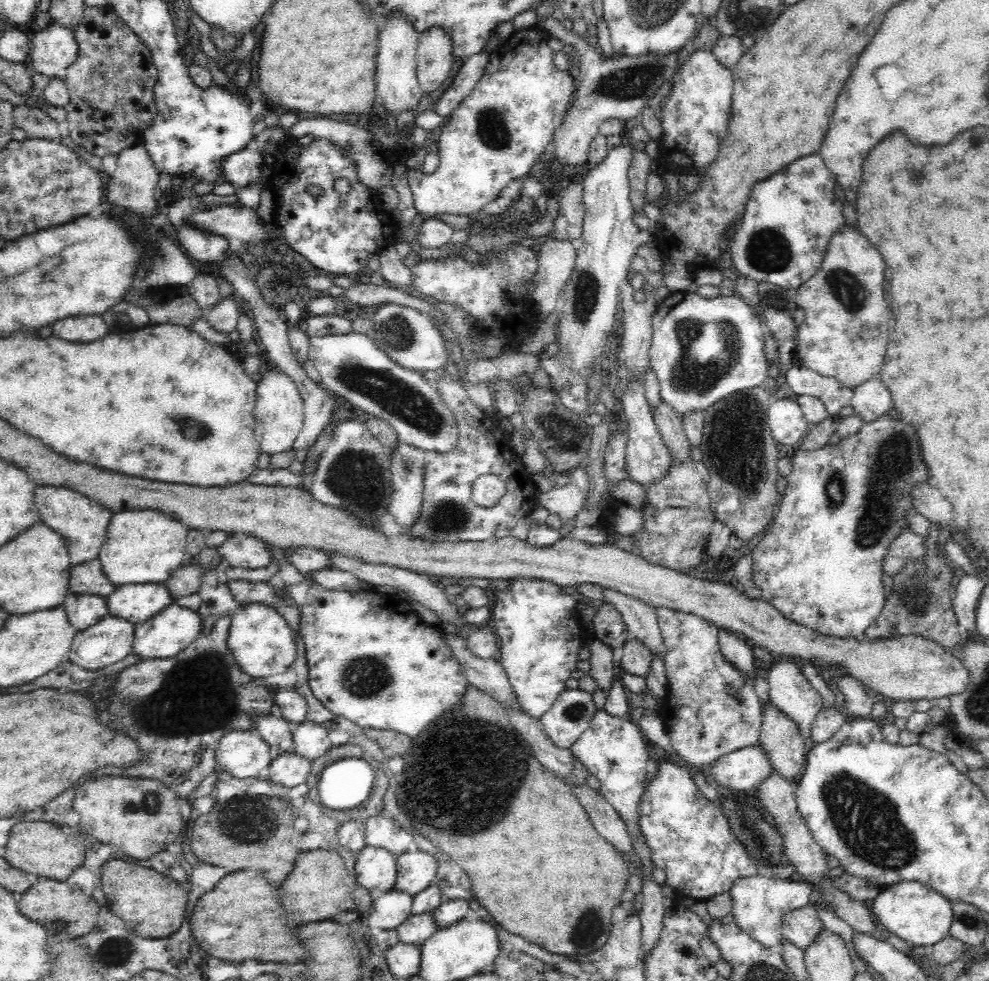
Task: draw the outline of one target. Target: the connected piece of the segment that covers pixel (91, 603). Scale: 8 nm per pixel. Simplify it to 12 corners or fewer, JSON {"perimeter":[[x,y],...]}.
{"perimeter":[[72,594],[63,602],[79,632],[106,617],[106,598]]}

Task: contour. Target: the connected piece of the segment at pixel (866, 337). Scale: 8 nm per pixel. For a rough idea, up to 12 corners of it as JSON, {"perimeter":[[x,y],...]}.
{"perimeter":[[852,226],[791,291],[797,365],[881,376],[884,262]]}

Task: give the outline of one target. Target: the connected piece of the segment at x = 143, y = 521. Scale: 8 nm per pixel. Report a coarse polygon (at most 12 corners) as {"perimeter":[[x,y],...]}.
{"perimeter":[[161,511],[109,520],[100,562],[115,586],[162,585],[188,527]]}

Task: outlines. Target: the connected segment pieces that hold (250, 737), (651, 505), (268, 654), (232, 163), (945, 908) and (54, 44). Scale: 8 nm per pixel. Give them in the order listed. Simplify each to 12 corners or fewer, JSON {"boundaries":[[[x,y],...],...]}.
{"boundaries":[[[255,729],[218,739],[216,769],[240,780],[272,760]],[[701,462],[644,486],[642,560],[701,574],[716,521]],[[248,603],[226,644],[242,672],[286,672],[295,633],[281,614]],[[250,140],[221,160],[219,176],[237,189],[265,162]],[[927,884],[881,888],[879,927],[927,949],[949,935],[950,901]],[[73,28],[30,30],[29,66],[64,79],[78,58]]]}

